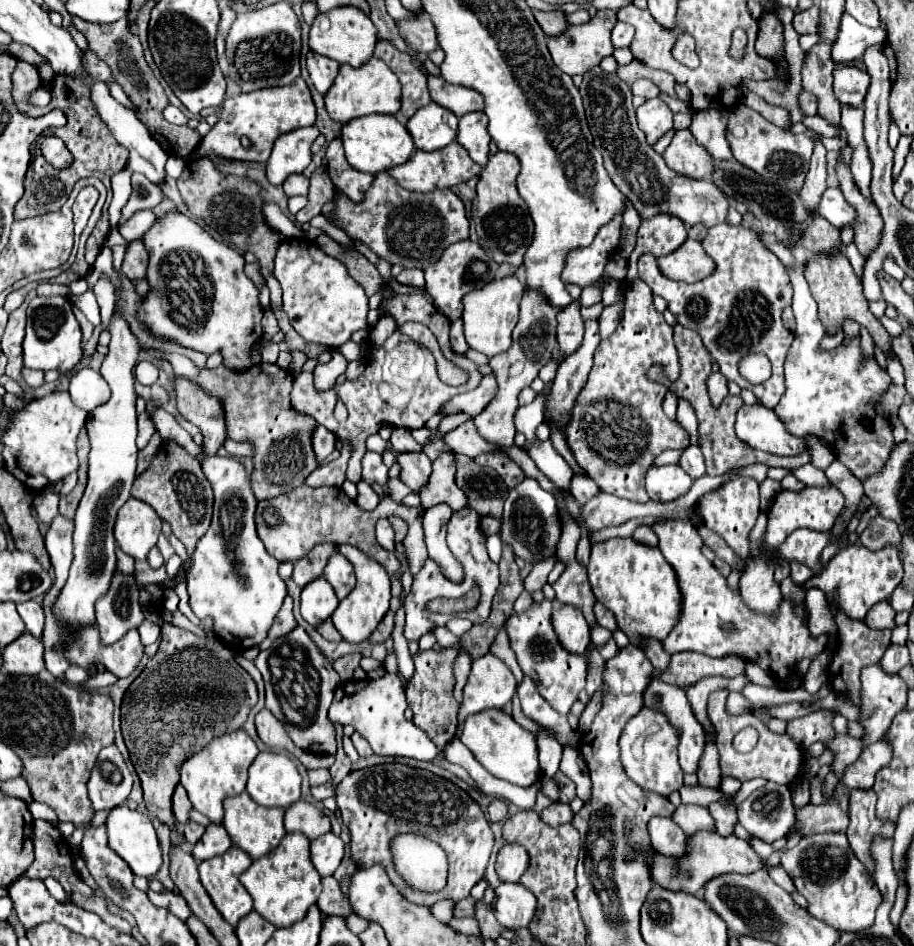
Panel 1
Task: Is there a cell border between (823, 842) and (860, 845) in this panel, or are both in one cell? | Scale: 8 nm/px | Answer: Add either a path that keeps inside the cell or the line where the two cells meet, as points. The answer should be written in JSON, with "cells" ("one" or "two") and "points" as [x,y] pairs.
{"cells":"two","points":[[846,834],[853,853],[856,853],[859,861],[865,864],[866,872],[871,874]]}

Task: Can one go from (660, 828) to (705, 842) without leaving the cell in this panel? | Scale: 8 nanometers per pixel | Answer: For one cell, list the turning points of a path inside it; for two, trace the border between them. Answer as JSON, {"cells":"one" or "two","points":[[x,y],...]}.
{"cells":"two","points":[[652,850],[655,850],[663,857],[681,860],[688,854],[689,835]]}

